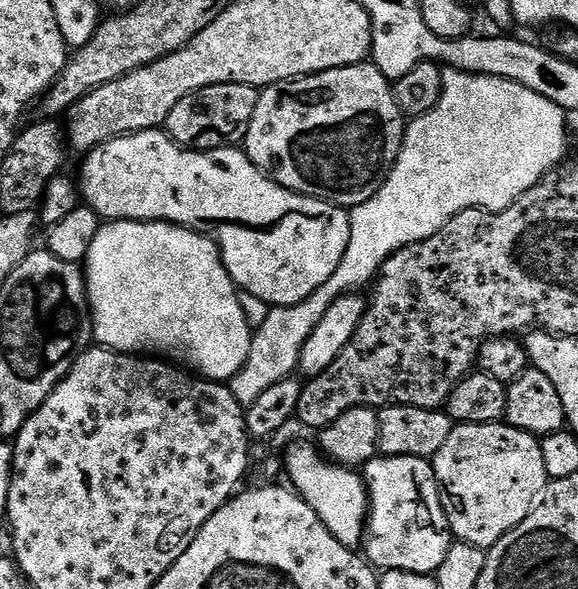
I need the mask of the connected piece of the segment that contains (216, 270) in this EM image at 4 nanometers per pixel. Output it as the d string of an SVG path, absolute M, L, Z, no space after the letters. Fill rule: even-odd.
M112 220L107 224L101 225L98 236L94 236L94 244L90 244L90 252L88 253L83 271L84 281L88 283L88 309L92 311L92 337L103 349L117 350L119 354L155 356L157 359L167 360L169 363L175 364L181 368L187 368L189 371L195 372L199 377L207 378L209 382L222 382L225 384L231 383L232 377L239 372L242 368L242 364L246 364L246 360L250 356L250 344L252 343L254 328L246 320L246 312L242 312L238 288L233 284L232 277L226 272L224 261L220 255L220 249L217 248L214 239L209 238L207 234L199 234L197 230L188 230L185 226L173 226L170 222L121 222L119 220Z

